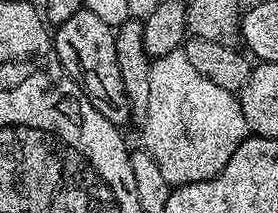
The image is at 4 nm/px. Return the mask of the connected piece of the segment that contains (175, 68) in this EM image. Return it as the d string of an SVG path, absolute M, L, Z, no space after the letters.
M183 49L157 58L149 69L149 79L150 103L142 124L143 150L158 161L162 177L173 187L213 179L234 157L234 149L250 135L239 98L196 72Z

